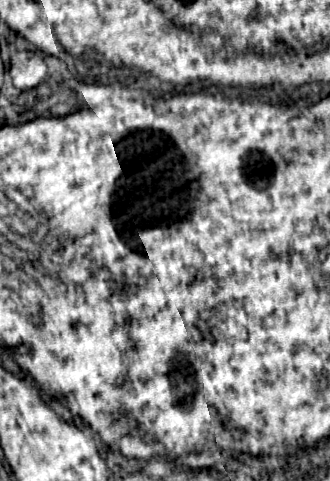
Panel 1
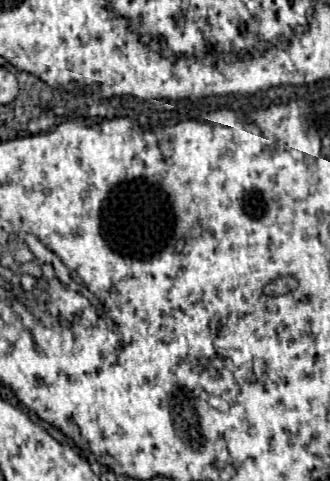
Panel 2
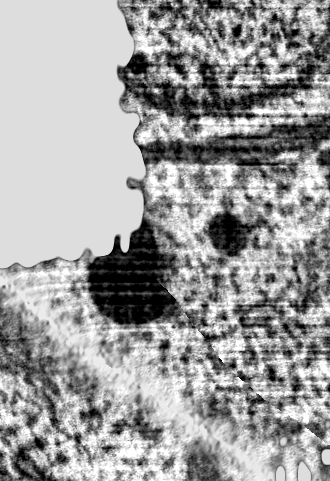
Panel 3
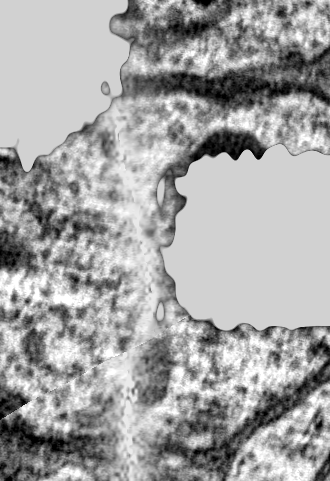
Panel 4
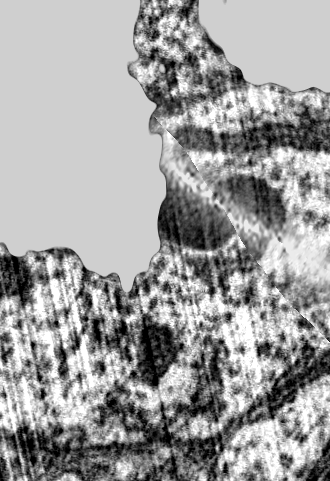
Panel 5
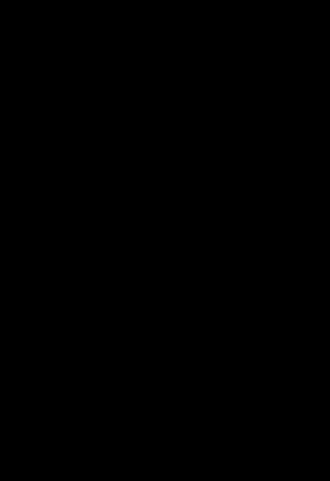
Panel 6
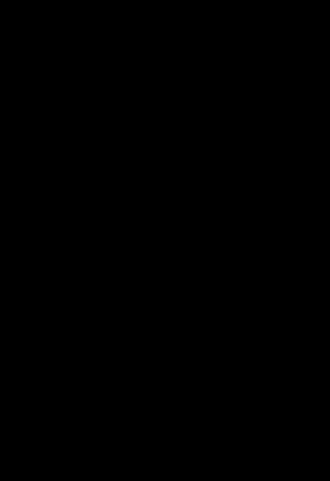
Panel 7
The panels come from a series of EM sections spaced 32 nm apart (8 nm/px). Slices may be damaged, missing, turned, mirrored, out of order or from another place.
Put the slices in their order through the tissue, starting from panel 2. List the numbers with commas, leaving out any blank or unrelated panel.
2, 3, 4, 1, 5

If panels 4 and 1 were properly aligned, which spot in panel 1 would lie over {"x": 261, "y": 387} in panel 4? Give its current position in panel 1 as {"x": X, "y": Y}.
{"x": 78, "y": 390}

